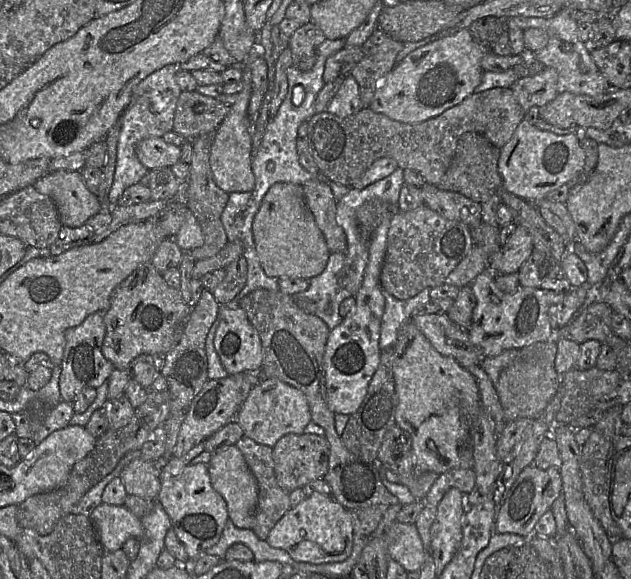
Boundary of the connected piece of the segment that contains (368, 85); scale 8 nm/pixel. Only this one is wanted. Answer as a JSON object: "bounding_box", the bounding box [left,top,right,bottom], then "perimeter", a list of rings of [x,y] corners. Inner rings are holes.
{"bounding_box":[350,27,404,108],"perimeter":[[[378,27],[361,46],[362,59],[350,74],[359,85],[362,108],[368,108],[382,79],[396,66],[396,57],[404,43],[384,33]]]}

